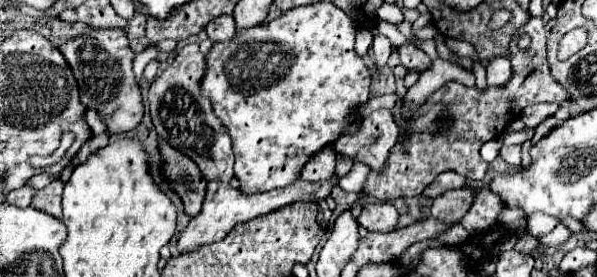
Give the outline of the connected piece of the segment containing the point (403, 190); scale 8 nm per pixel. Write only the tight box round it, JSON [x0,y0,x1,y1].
[364,18,570,200]

